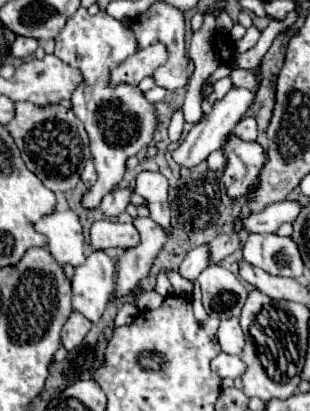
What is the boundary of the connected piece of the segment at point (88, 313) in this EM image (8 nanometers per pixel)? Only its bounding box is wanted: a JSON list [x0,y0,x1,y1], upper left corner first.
[73,251,115,321]

